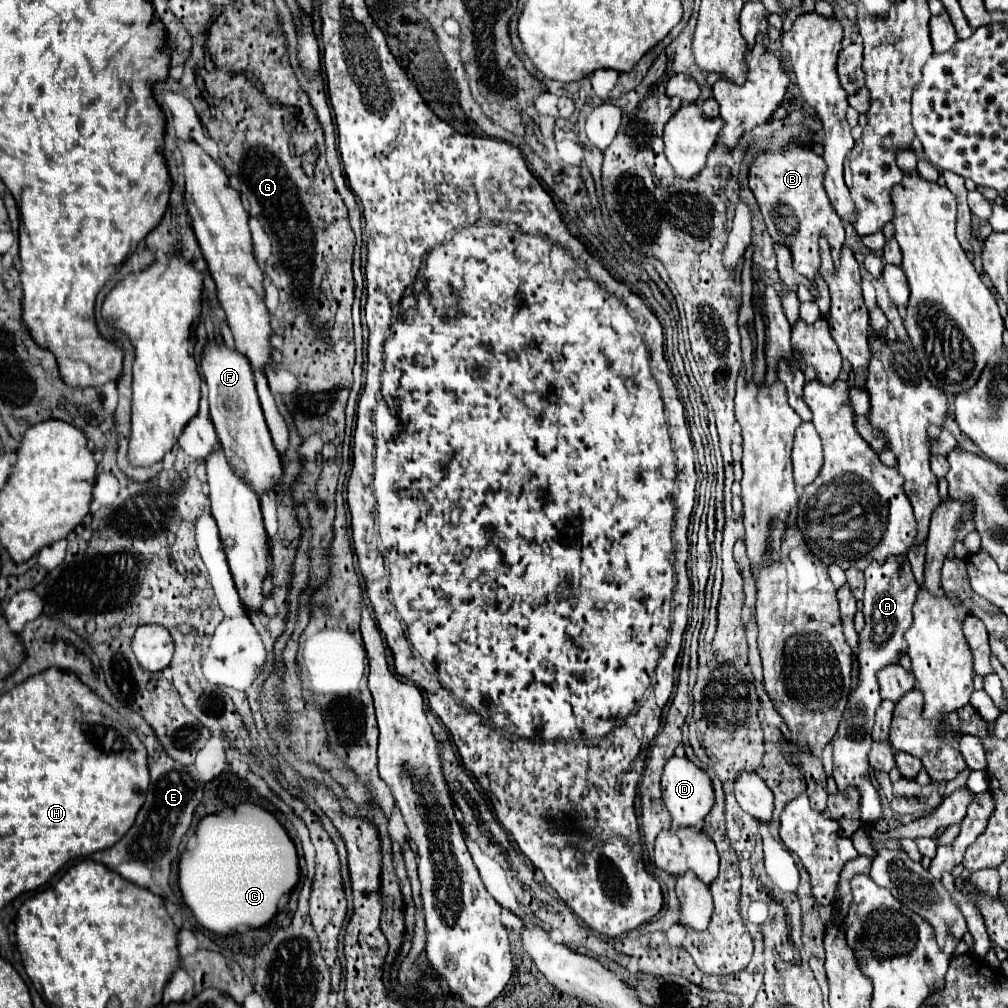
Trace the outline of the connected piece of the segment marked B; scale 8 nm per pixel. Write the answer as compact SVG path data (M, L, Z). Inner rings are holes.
M787 145L781 153L763 153L753 161L749 169L749 187L765 217L771 239L775 243L789 245L789 251L793 253L793 269L805 275L813 285L821 267L819 239L825 237L831 245L835 268L839 266L841 247L845 241L843 223L827 199L823 179L823 157L815 155L811 147L803 145Z

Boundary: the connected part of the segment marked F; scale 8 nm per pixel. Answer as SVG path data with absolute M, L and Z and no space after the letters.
M215 339L213 345L205 345L201 357L201 369L205 383L209 387L209 411L213 425L217 429L219 441L223 445L229 465L241 473L261 497L265 491L275 489L281 479L281 459L271 441L265 417L255 393L253 371L249 361L237 349L225 345L221 339Z

